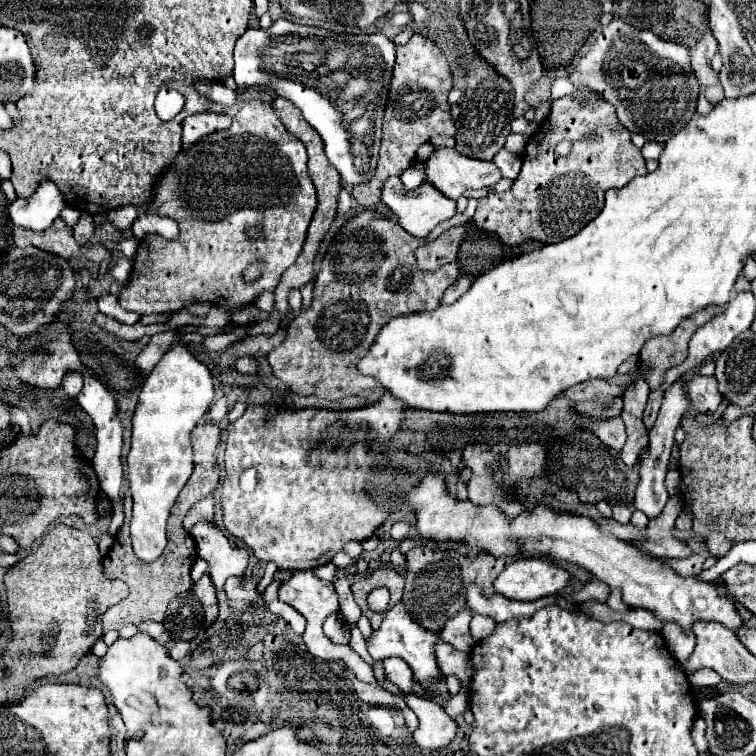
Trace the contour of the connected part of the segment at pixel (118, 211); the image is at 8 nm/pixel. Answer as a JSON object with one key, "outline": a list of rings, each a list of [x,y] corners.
{"outline":[[[124,205],[124,207],[116,207],[116,209],[110,209],[108,213],[106,213],[106,217],[108,217],[108,221],[116,227],[116,229],[128,229],[128,227],[132,227],[132,223],[134,223],[134,219],[138,217],[138,211],[136,211],[136,207],[134,205]]]}

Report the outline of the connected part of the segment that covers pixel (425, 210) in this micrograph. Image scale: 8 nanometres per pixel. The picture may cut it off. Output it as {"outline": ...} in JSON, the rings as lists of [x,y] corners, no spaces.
{"outline":[[[390,177],[384,181],[380,201],[386,203],[398,215],[398,223],[414,237],[426,237],[438,223],[450,219],[456,213],[456,201],[430,187],[430,183],[422,183],[418,189],[406,191],[400,183],[400,177]]]}

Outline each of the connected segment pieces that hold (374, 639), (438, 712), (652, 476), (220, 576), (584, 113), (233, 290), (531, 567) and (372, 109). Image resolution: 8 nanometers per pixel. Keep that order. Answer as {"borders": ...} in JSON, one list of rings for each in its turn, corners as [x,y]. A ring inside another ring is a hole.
{"borders":[[[[398,603],[398,605],[394,605],[388,611],[388,617],[386,617],[386,621],[382,621],[382,627],[372,633],[372,637],[368,641],[368,653],[374,659],[386,659],[386,657],[400,657],[400,659],[404,659],[412,667],[414,677],[418,679],[422,689],[426,693],[434,693],[436,695],[438,693],[438,685],[442,681],[442,671],[440,671],[436,655],[434,655],[436,641],[438,641],[438,637],[434,633],[418,627],[418,623],[414,623],[410,619],[410,615],[406,613],[404,605]]],[[[400,693],[400,697],[420,721],[418,729],[414,731],[416,745],[420,745],[422,749],[440,749],[454,739],[456,723],[444,713],[438,703],[414,693]]],[[[680,377],[678,381],[674,381],[662,395],[662,407],[658,411],[658,419],[656,425],[650,429],[650,443],[648,443],[648,455],[640,461],[640,483],[636,487],[636,495],[634,495],[634,509],[642,511],[648,515],[648,519],[658,517],[668,501],[668,493],[664,487],[664,475],[668,471],[668,459],[670,459],[670,451],[674,445],[674,431],[680,427],[680,419],[684,417],[684,413],[688,411],[690,401],[688,401],[688,393],[686,393],[686,379]]],[[[208,523],[194,525],[190,535],[196,541],[198,555],[208,561],[208,575],[218,591],[224,591],[228,577],[244,575],[250,561],[248,549],[234,549],[222,531]]],[[[562,97],[552,103],[550,115],[528,141],[524,165],[512,189],[506,193],[490,191],[478,199],[472,221],[508,245],[518,245],[528,239],[558,243],[574,237],[602,211],[604,193],[610,187],[626,187],[636,175],[646,173],[648,169],[640,149],[630,141],[630,131],[622,127],[610,103],[604,99],[586,101],[580,97]],[[564,139],[572,141],[572,151],[566,157],[556,157],[554,147]]],[[[250,99],[234,115],[230,129],[210,133],[188,149],[182,149],[174,163],[160,173],[146,213],[172,217],[180,225],[180,237],[166,241],[162,235],[150,233],[140,241],[132,275],[118,293],[118,303],[140,315],[174,313],[196,301],[208,301],[230,311],[252,303],[260,293],[274,291],[280,275],[296,263],[314,209],[316,191],[306,169],[304,143],[286,131],[270,103]],[[254,261],[264,261],[264,275],[248,285],[242,281],[242,271]]],[[[520,559],[510,563],[496,579],[494,591],[516,601],[534,601],[558,593],[570,579],[562,567],[550,565],[544,559]]],[[[278,19],[266,29],[248,29],[234,47],[234,79],[238,87],[268,85],[278,97],[292,101],[304,115],[304,119],[318,131],[324,141],[324,151],[334,169],[348,185],[366,183],[376,171],[378,147],[382,137],[382,119],[386,111],[392,67],[394,67],[394,43],[382,35],[344,35],[318,27],[306,27]]]]}

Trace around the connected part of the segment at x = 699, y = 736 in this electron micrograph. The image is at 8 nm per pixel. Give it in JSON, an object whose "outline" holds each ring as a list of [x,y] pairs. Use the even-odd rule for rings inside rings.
{"outline":[[[696,717],[694,725],[692,725],[692,739],[698,747],[700,753],[708,753],[708,741],[706,741],[706,723],[702,721],[702,717]]]}

